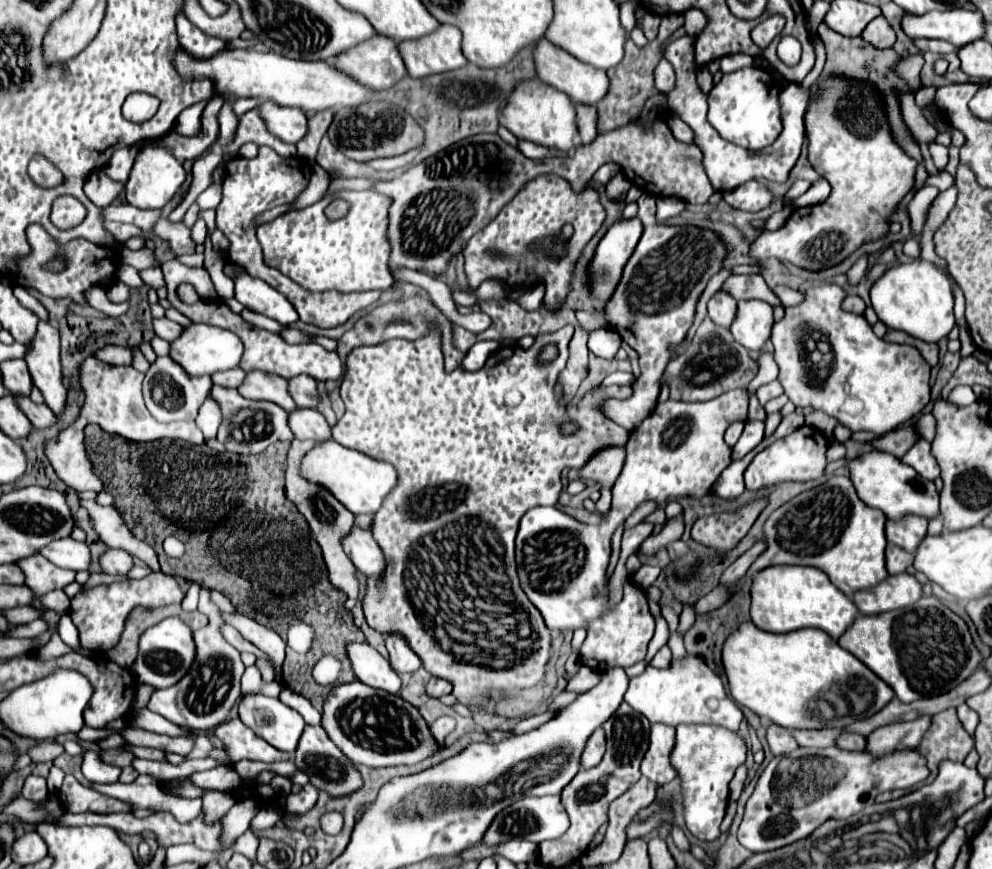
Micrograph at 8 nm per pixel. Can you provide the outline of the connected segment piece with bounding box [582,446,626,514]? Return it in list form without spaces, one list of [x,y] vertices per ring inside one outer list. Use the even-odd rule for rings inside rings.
[[[624,446],[618,448],[606,448],[602,452],[598,452],[584,468],[582,468],[582,478],[584,480],[594,480],[594,482],[602,482],[602,498],[596,502],[596,512],[608,512],[610,510],[610,488],[614,484],[614,480],[618,478],[622,466],[624,466],[624,456],[626,450]]]

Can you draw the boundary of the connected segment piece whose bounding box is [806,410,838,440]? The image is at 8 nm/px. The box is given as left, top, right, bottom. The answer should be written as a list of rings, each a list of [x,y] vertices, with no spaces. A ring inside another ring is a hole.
[[[814,410],[812,414],[806,416],[806,424],[818,428],[820,432],[824,432],[824,434],[828,436],[828,440],[832,440],[832,430],[836,428],[838,422],[836,422],[832,416],[828,416],[826,412],[822,412],[822,410]]]

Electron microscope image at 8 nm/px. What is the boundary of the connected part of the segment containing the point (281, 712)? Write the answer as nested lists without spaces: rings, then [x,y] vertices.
[[[244,696],[240,700],[240,720],[262,740],[282,752],[294,752],[306,726],[304,718],[278,698]]]

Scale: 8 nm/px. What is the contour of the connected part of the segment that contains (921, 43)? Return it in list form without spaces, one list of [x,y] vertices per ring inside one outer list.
[[[914,40],[914,46],[920,52],[938,52],[938,54],[948,54],[948,52],[956,50],[956,46],[952,46],[950,42],[944,42],[944,40]]]

